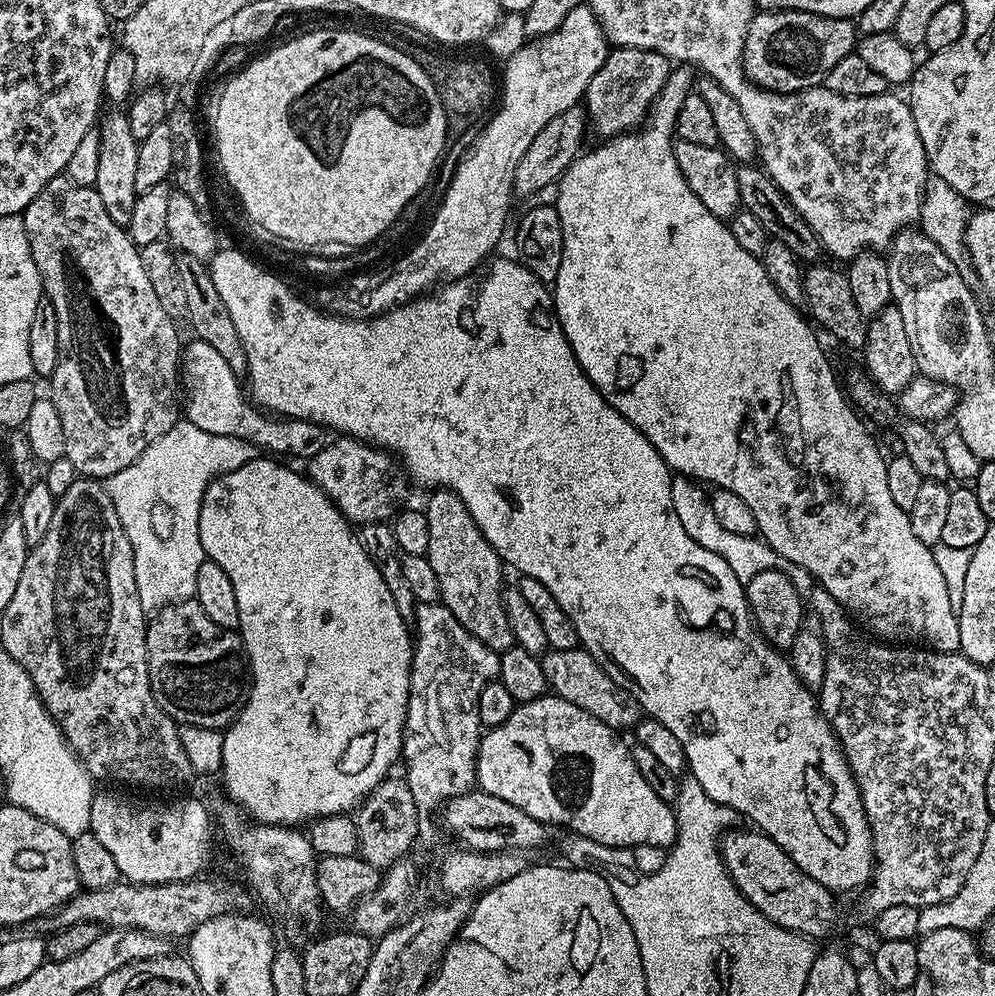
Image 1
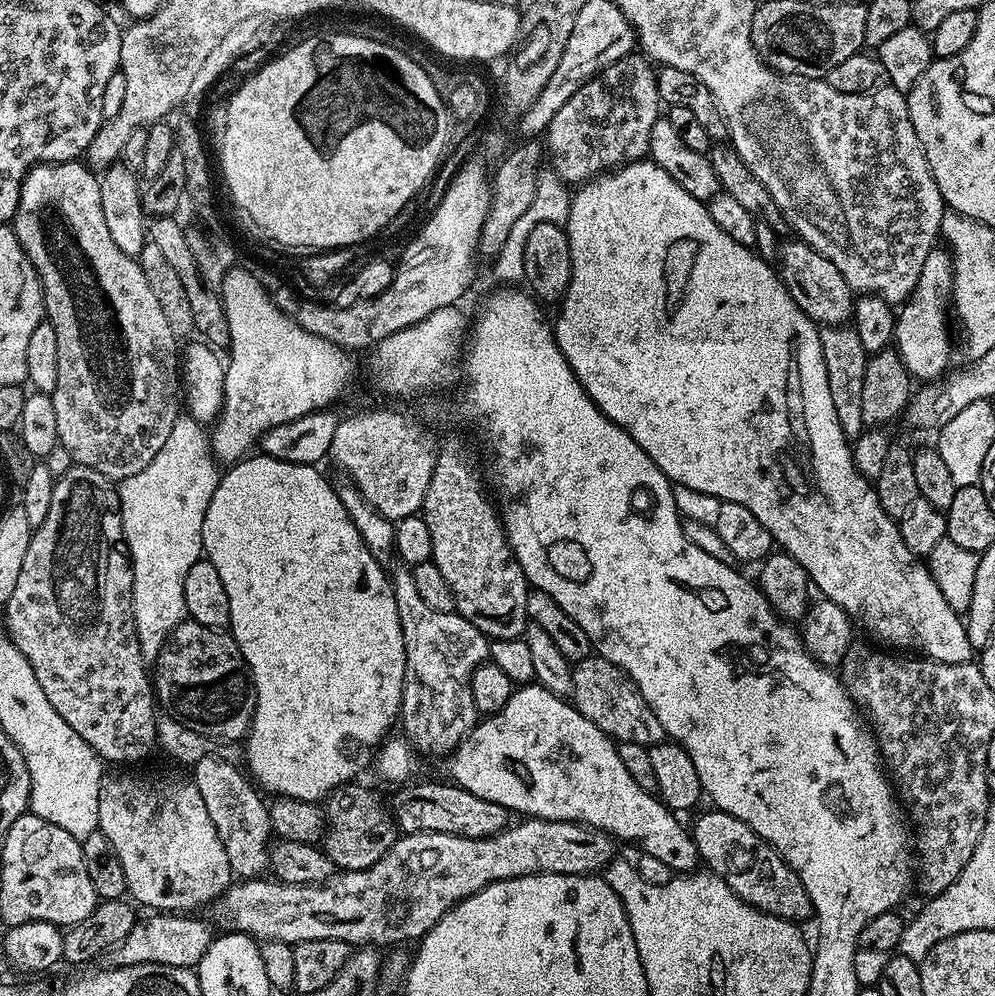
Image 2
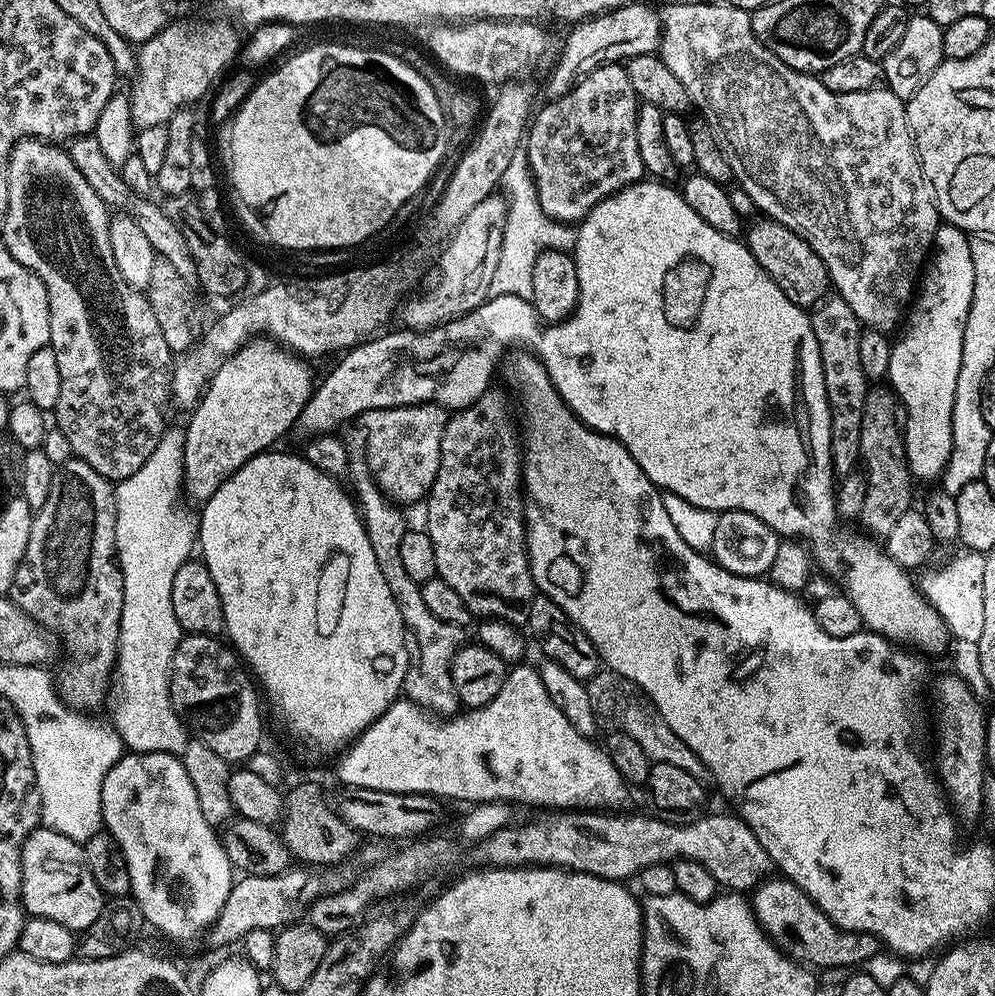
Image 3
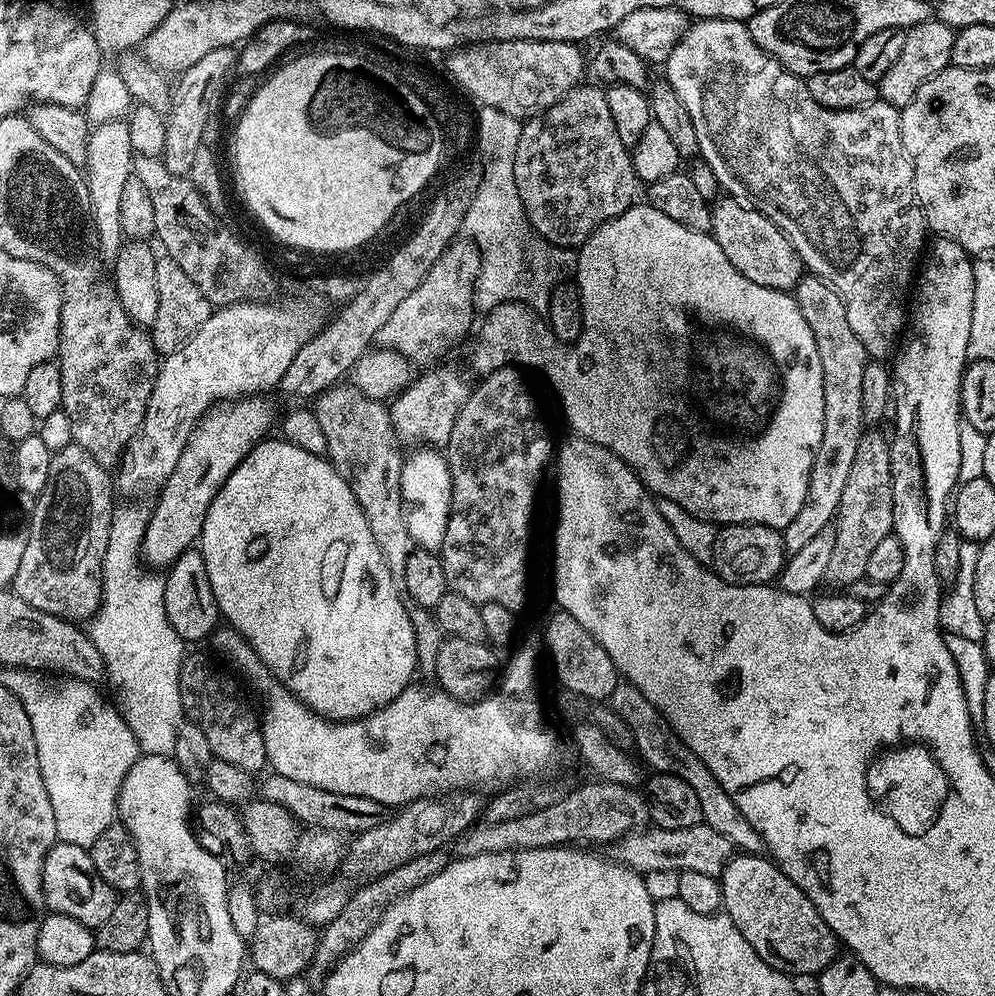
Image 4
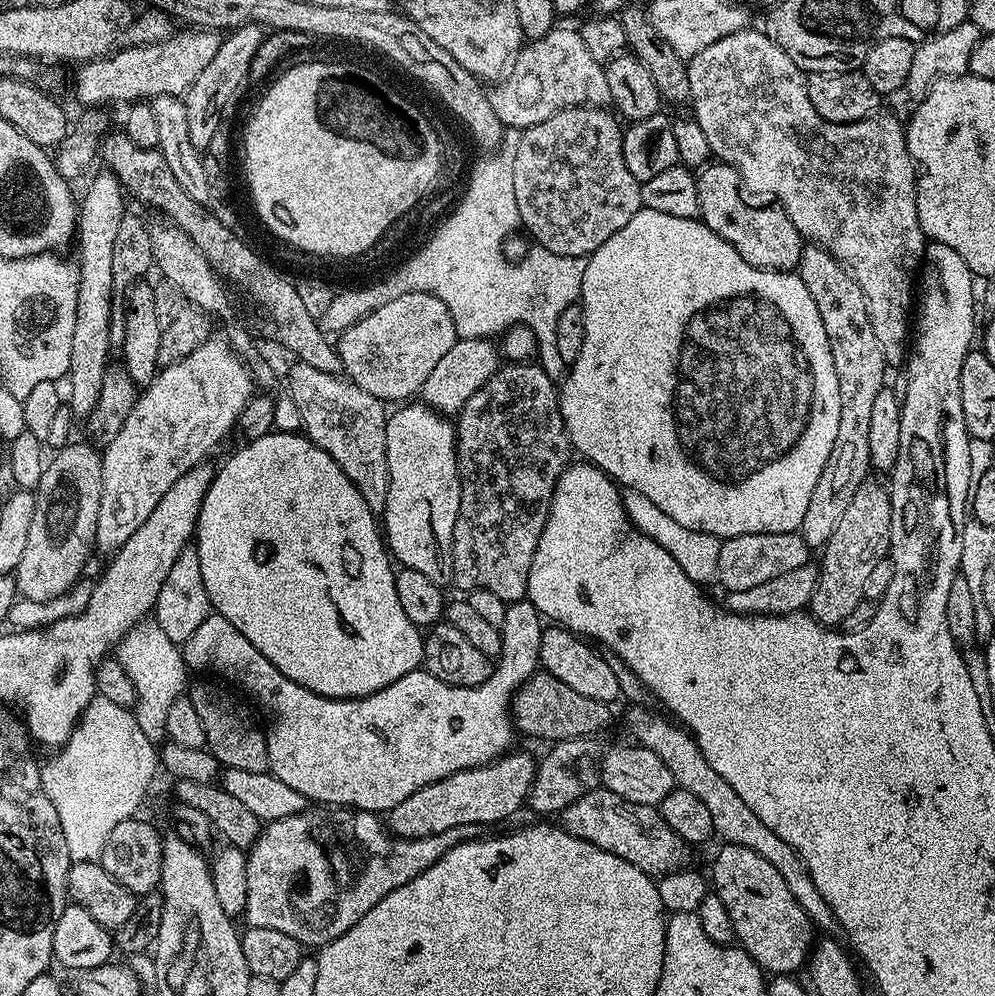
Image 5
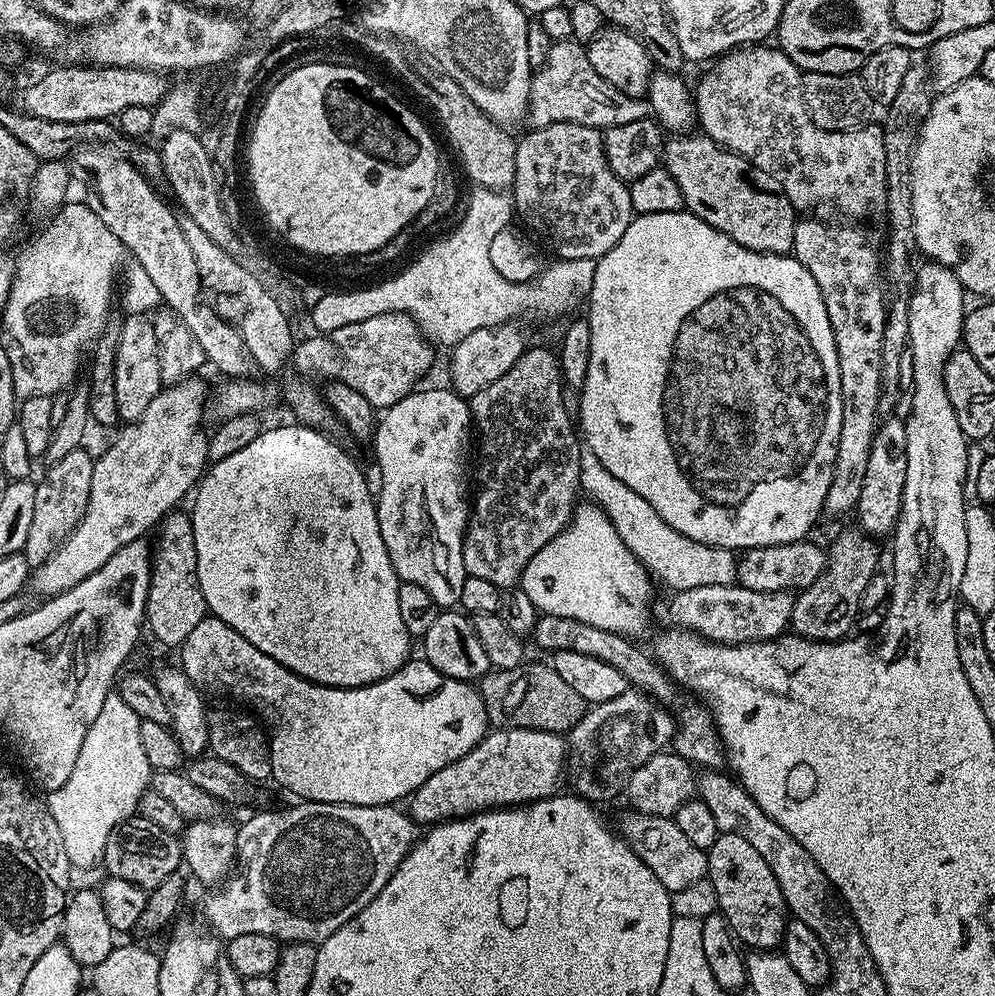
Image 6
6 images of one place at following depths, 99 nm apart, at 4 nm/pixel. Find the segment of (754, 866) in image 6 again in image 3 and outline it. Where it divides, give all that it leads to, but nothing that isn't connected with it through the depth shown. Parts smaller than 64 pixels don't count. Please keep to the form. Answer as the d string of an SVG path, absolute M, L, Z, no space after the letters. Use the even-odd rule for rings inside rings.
M769 878L763 880L761 884L757 884L755 888L751 889L750 903L752 913L756 915L756 921L764 927L766 935L785 956L790 957L797 964L811 966L813 969L848 968L844 970L852 970L857 966L867 965L870 958L874 958L881 952L882 945L877 936L872 935L871 932L845 932L844 929L837 928L833 920L793 880L779 879Z

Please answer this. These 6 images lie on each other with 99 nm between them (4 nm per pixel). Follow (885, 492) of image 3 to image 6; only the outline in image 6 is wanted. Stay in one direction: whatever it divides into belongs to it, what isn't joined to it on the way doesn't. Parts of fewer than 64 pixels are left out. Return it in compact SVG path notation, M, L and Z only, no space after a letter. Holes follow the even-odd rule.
M856 526L837 534L832 549L827 549L822 574L796 596L790 625L795 635L808 640L842 640L853 631L862 612L864 591L880 564L880 548L876 544L879 543L873 537Z

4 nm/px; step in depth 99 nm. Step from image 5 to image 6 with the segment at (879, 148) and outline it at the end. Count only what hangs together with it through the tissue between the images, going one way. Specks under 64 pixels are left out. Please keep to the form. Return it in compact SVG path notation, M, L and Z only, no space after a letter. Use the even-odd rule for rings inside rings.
M753 43L751 46L738 47L733 51L728 51L721 55L719 59L711 65L712 69L700 80L700 85L695 85L694 95L696 98L696 118L703 135L708 136L714 142L718 142L722 147L728 148L732 152L739 154L743 160L747 160L753 169L765 172L773 180L775 187L784 193L786 198L797 210L804 208L816 208L819 204L833 204L840 212L845 212L845 217L855 218L860 222L868 222L871 216L883 217L888 210L888 178L886 176L886 142L884 141L883 127L868 128L861 126L851 132L827 132L822 130L810 118L810 110L806 106L804 97L804 77L800 67L792 59L781 52L779 47L767 48L767 43Z

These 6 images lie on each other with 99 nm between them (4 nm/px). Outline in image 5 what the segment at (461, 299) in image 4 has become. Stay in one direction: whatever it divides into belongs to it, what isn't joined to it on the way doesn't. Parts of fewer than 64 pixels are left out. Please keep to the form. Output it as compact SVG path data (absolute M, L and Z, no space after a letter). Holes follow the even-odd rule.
M407 292L339 333L340 367L343 375L366 394L391 402L408 402L421 391L430 378L430 370L456 344L458 337L446 302L429 292Z

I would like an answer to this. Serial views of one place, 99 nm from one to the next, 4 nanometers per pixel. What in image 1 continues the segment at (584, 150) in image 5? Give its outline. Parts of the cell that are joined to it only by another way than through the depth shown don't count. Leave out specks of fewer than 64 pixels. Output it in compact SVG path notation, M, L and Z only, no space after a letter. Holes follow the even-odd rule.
M613 47L602 62L601 69L586 86L582 99L594 132L596 128L600 138L611 138L639 128L652 111L652 103L660 97L669 71L670 61L662 54L641 48Z

